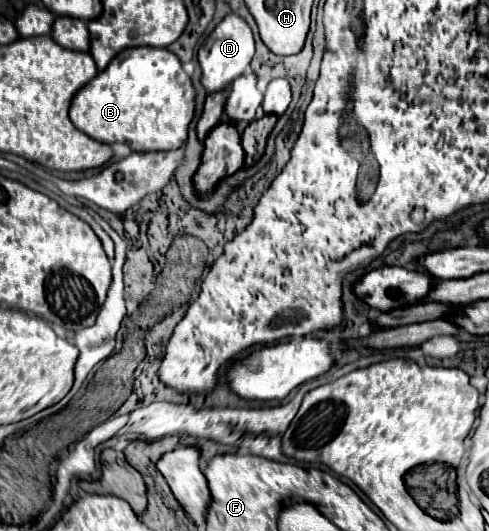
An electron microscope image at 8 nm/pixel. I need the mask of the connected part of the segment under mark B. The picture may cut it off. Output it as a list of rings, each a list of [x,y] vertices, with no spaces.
[[[126,48],[122,50],[106,70],[98,72],[84,88],[80,88],[70,102],[70,120],[84,134],[98,142],[122,142],[134,152],[156,152],[156,150],[176,150],[182,146],[188,134],[188,124],[194,116],[194,88],[190,78],[184,74],[180,60],[166,48]]]

